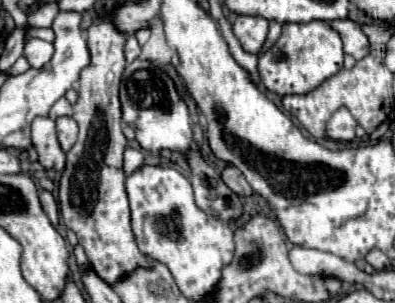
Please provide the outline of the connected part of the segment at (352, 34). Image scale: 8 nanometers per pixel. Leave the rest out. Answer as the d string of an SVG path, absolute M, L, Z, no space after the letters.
M351 19L331 21L331 29L335 29L343 41L343 51L353 56L356 60L362 59L369 52L369 41L359 29L359 25Z

